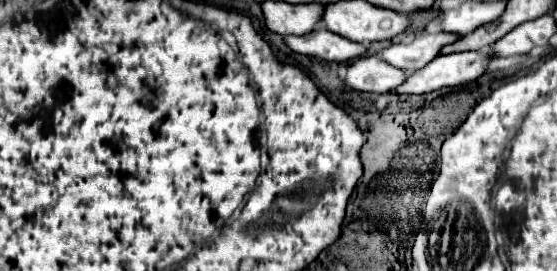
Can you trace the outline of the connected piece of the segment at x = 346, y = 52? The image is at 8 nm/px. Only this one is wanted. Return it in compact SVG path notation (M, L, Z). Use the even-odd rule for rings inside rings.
M317 27L305 35L285 35L283 41L291 51L319 57L323 61L351 61L367 51L365 45L347 41L345 37L339 37L323 27Z

